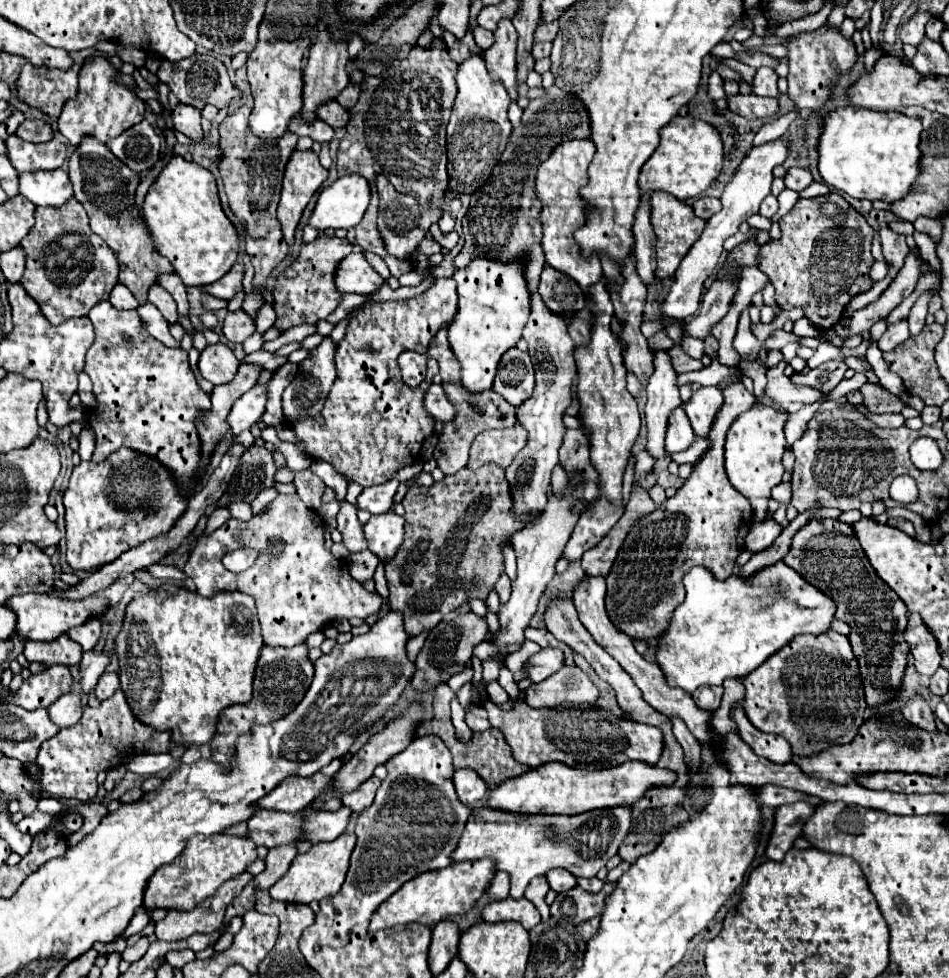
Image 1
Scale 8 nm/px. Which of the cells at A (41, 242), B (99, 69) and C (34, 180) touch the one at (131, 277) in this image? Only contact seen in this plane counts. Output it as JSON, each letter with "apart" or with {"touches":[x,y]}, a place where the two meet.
{"A":{"touches":[99,235]},"B":{"touches":[93,136]},"C":{"touches":[70,183]}}

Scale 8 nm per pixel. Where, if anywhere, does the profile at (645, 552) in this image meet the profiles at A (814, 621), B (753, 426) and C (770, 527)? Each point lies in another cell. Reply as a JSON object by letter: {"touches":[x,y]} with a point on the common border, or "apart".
{"A":{"touches":[684,589]},"B":{"touches":[725,469]},"C":{"touches":[747,533]}}

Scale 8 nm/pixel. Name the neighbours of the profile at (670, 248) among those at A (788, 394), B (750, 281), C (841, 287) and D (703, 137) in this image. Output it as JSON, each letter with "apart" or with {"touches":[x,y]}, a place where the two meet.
{"A":"apart","B":"apart","C":"apart","D":{"touches":[668,193]}}

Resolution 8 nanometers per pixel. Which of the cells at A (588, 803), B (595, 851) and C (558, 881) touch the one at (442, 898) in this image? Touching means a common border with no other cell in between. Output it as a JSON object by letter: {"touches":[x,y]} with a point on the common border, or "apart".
{"A":"apart","B":{"touches":[477,859]},"C":"apart"}

